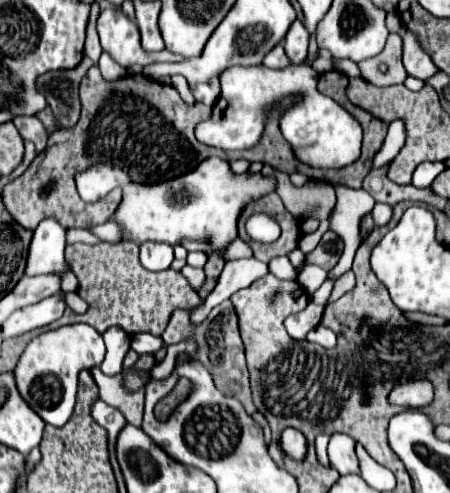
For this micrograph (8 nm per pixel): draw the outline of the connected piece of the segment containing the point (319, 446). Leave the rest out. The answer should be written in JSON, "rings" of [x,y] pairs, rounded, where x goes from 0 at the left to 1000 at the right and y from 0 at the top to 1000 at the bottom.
{"rings":[[[713,878],[700,890],[704,931],[709,931],[709,939],[718,939],[718,943],[731,943],[731,931],[727,931],[727,903],[731,886],[731,882]]]}

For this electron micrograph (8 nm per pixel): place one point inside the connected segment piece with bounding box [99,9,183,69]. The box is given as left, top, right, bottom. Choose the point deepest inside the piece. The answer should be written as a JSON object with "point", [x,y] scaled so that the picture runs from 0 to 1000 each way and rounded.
{"point":[264,73]}

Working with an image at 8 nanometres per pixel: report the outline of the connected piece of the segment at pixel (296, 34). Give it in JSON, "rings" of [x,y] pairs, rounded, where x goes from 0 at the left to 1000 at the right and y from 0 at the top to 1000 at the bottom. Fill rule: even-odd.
{"rings":[[[656,39],[651,51],[647,51],[647,59],[638,63],[638,71],[629,79],[633,108],[638,108],[638,116],[656,132],[664,132],[682,116],[682,91],[687,91],[687,67],[682,67],[673,43],[669,39]]]}

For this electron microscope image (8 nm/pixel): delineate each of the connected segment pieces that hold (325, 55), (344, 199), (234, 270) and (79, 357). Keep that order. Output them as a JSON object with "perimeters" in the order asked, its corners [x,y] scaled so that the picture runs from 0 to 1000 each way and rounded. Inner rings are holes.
{"perimeters":[[[[709,103],[709,116],[693,128],[693,138],[702,142],[707,150],[736,142],[736,108],[731,103]]],[[[740,375],[749,396],[749,416],[736,436],[736,469],[744,469],[767,489],[767,517],[758,521],[758,538],[731,550],[731,562],[753,566],[767,550],[780,546],[784,517],[802,493],[798,481],[798,444],[811,432],[824,432],[833,404],[811,383],[780,383],[767,375]]],[[[518,525],[518,529],[504,529],[496,554],[482,566],[478,586],[464,594],[451,627],[442,627],[429,647],[447,651],[456,643],[456,635],[464,635],[464,627],[496,615],[527,586],[540,586],[544,578],[553,578],[558,570],[567,570],[571,562],[580,562],[589,554],[593,554],[593,538],[571,529],[571,525]]],[[[189,655],[140,659],[131,667],[91,675],[69,688],[33,744],[38,789],[100,858],[118,866],[140,866],[153,854],[167,826],[176,753],[220,744],[229,728],[233,696],[224,675],[216,675],[202,659]]]]}

